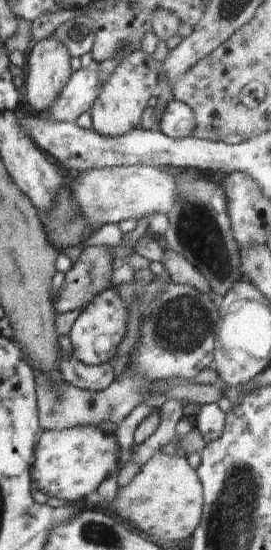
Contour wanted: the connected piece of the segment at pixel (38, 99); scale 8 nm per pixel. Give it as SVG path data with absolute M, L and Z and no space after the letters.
M54 35L39 40L28 55L28 77L26 77L26 99L33 107L35 113L42 113L51 108L51 103L58 97L64 84L69 80L72 73L70 67L71 55L66 46L58 41Z

